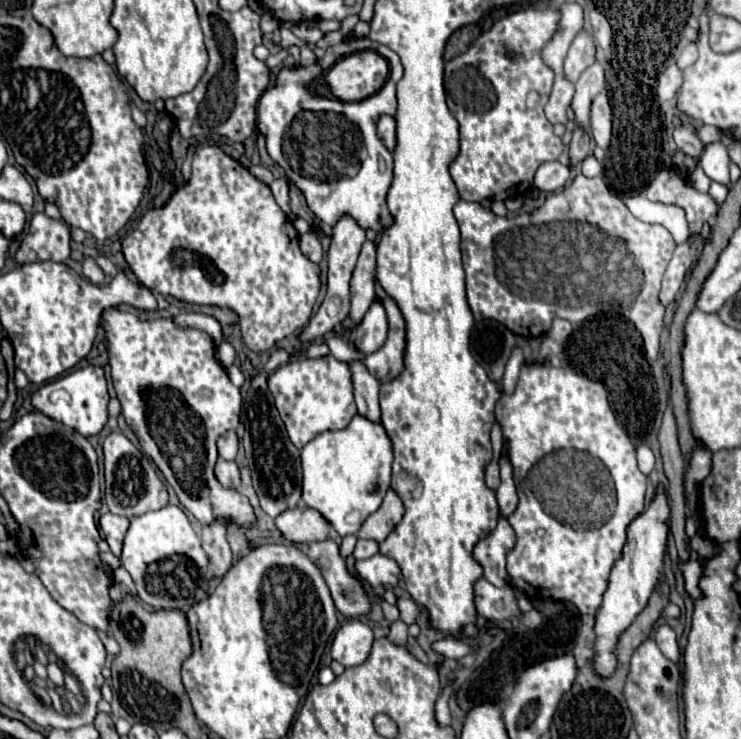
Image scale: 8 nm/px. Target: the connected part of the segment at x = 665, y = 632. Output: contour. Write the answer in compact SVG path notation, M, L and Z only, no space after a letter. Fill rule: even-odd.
M658 625L658 627L656 627L656 633L654 633L654 639L656 639L660 651L662 651L668 659L678 661L678 657L680 657L680 649L678 649L674 631L672 631L668 625Z

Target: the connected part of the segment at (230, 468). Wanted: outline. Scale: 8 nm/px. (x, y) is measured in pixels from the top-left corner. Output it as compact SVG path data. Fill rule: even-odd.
M218 459L216 461L216 467L214 467L214 475L216 479L220 481L222 487L238 487L240 485L240 471L236 467L234 461L224 461L224 459Z

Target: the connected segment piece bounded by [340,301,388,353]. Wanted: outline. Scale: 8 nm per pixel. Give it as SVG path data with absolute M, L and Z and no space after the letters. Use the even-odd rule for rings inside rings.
M374 301L372 309L364 315L364 321L354 331L342 331L340 335L354 341L362 353L374 353L382 347L388 333L388 321L382 301Z

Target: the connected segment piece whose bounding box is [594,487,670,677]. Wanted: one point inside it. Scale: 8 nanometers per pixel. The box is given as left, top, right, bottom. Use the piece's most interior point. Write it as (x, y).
(634, 577)

